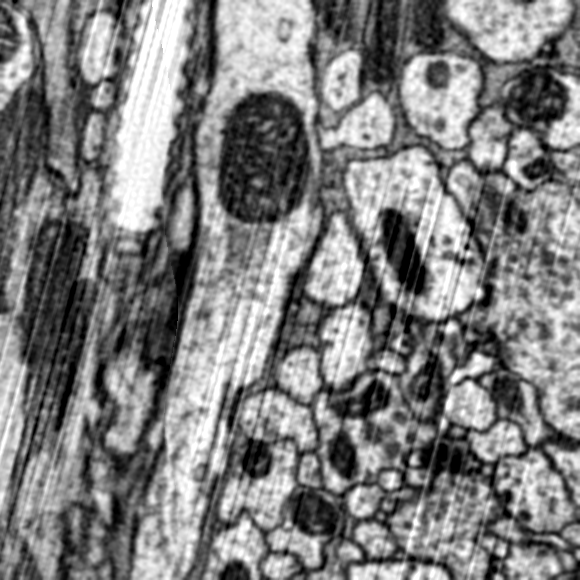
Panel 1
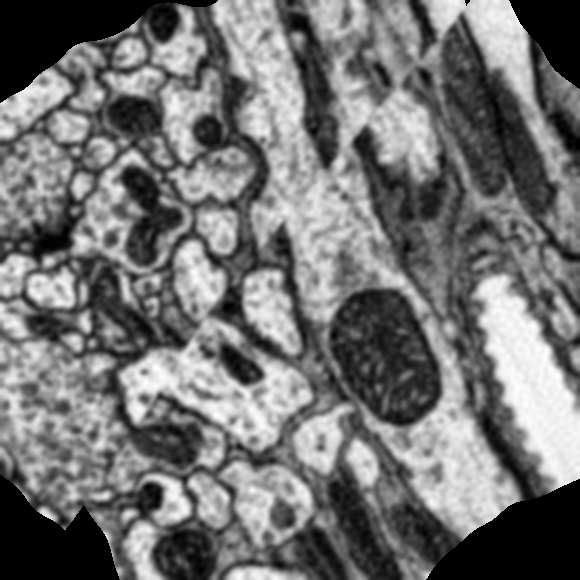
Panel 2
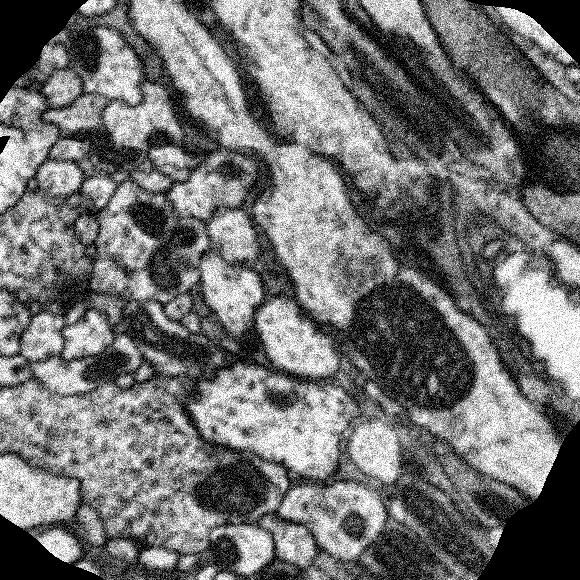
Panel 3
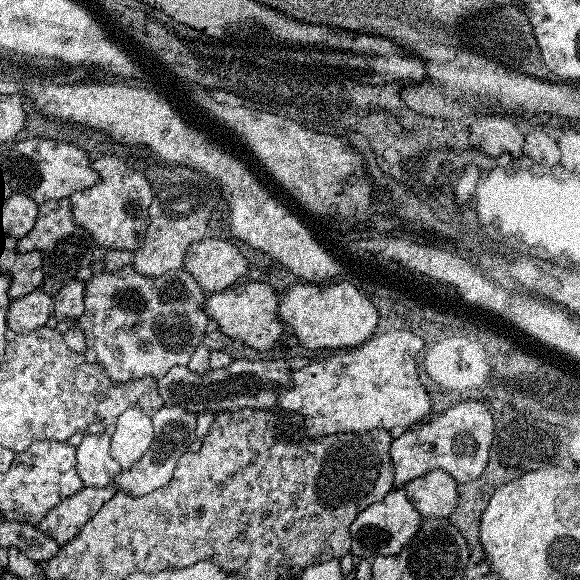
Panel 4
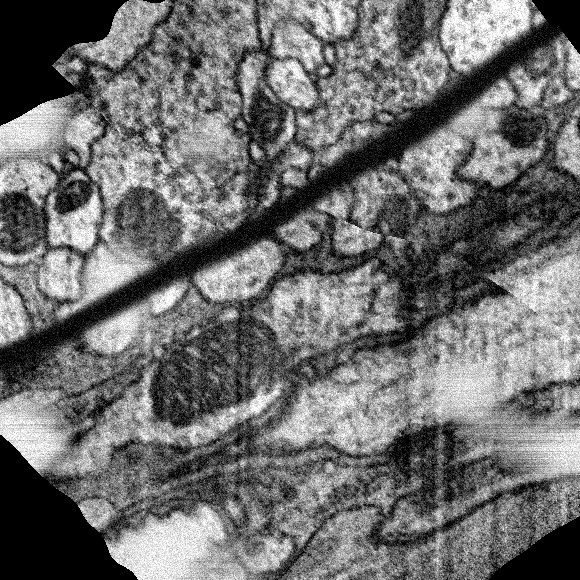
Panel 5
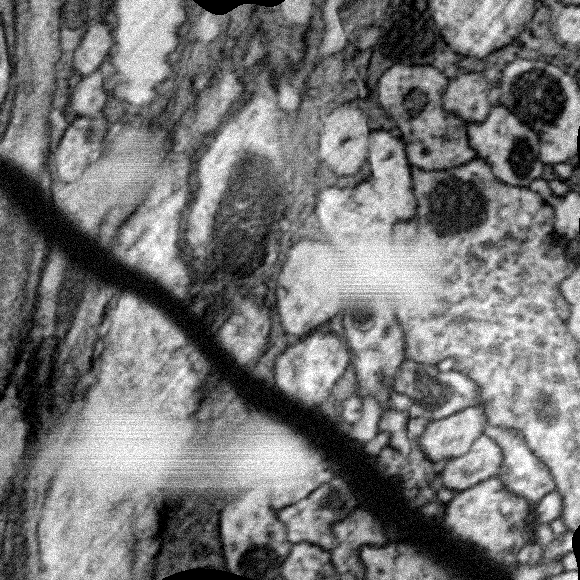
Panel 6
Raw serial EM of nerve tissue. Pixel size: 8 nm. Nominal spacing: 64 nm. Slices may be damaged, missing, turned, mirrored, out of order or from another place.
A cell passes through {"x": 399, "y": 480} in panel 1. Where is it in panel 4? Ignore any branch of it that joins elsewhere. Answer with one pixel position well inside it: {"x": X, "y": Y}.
{"x": 75, "y": 340}

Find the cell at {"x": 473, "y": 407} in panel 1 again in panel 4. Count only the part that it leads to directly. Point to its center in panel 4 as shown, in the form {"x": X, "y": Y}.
{"x": 131, "y": 436}

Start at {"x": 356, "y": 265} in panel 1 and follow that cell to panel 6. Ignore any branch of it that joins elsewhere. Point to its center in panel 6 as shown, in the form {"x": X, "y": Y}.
{"x": 309, "y": 287}

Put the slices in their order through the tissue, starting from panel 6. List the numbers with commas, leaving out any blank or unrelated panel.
6, 5, 4, 3, 2, 1

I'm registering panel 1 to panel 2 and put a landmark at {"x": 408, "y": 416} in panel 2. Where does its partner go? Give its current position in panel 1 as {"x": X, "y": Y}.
{"x": 275, "y": 94}

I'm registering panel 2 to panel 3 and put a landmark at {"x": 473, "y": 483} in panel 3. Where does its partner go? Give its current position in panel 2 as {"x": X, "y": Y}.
{"x": 409, "y": 504}

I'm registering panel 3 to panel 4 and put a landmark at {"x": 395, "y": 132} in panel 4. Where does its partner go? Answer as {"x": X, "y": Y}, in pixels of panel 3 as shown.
{"x": 492, "y": 207}

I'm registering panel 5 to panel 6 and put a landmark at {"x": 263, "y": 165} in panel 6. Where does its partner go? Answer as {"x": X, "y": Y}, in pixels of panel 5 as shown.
{"x": 169, "y": 385}

